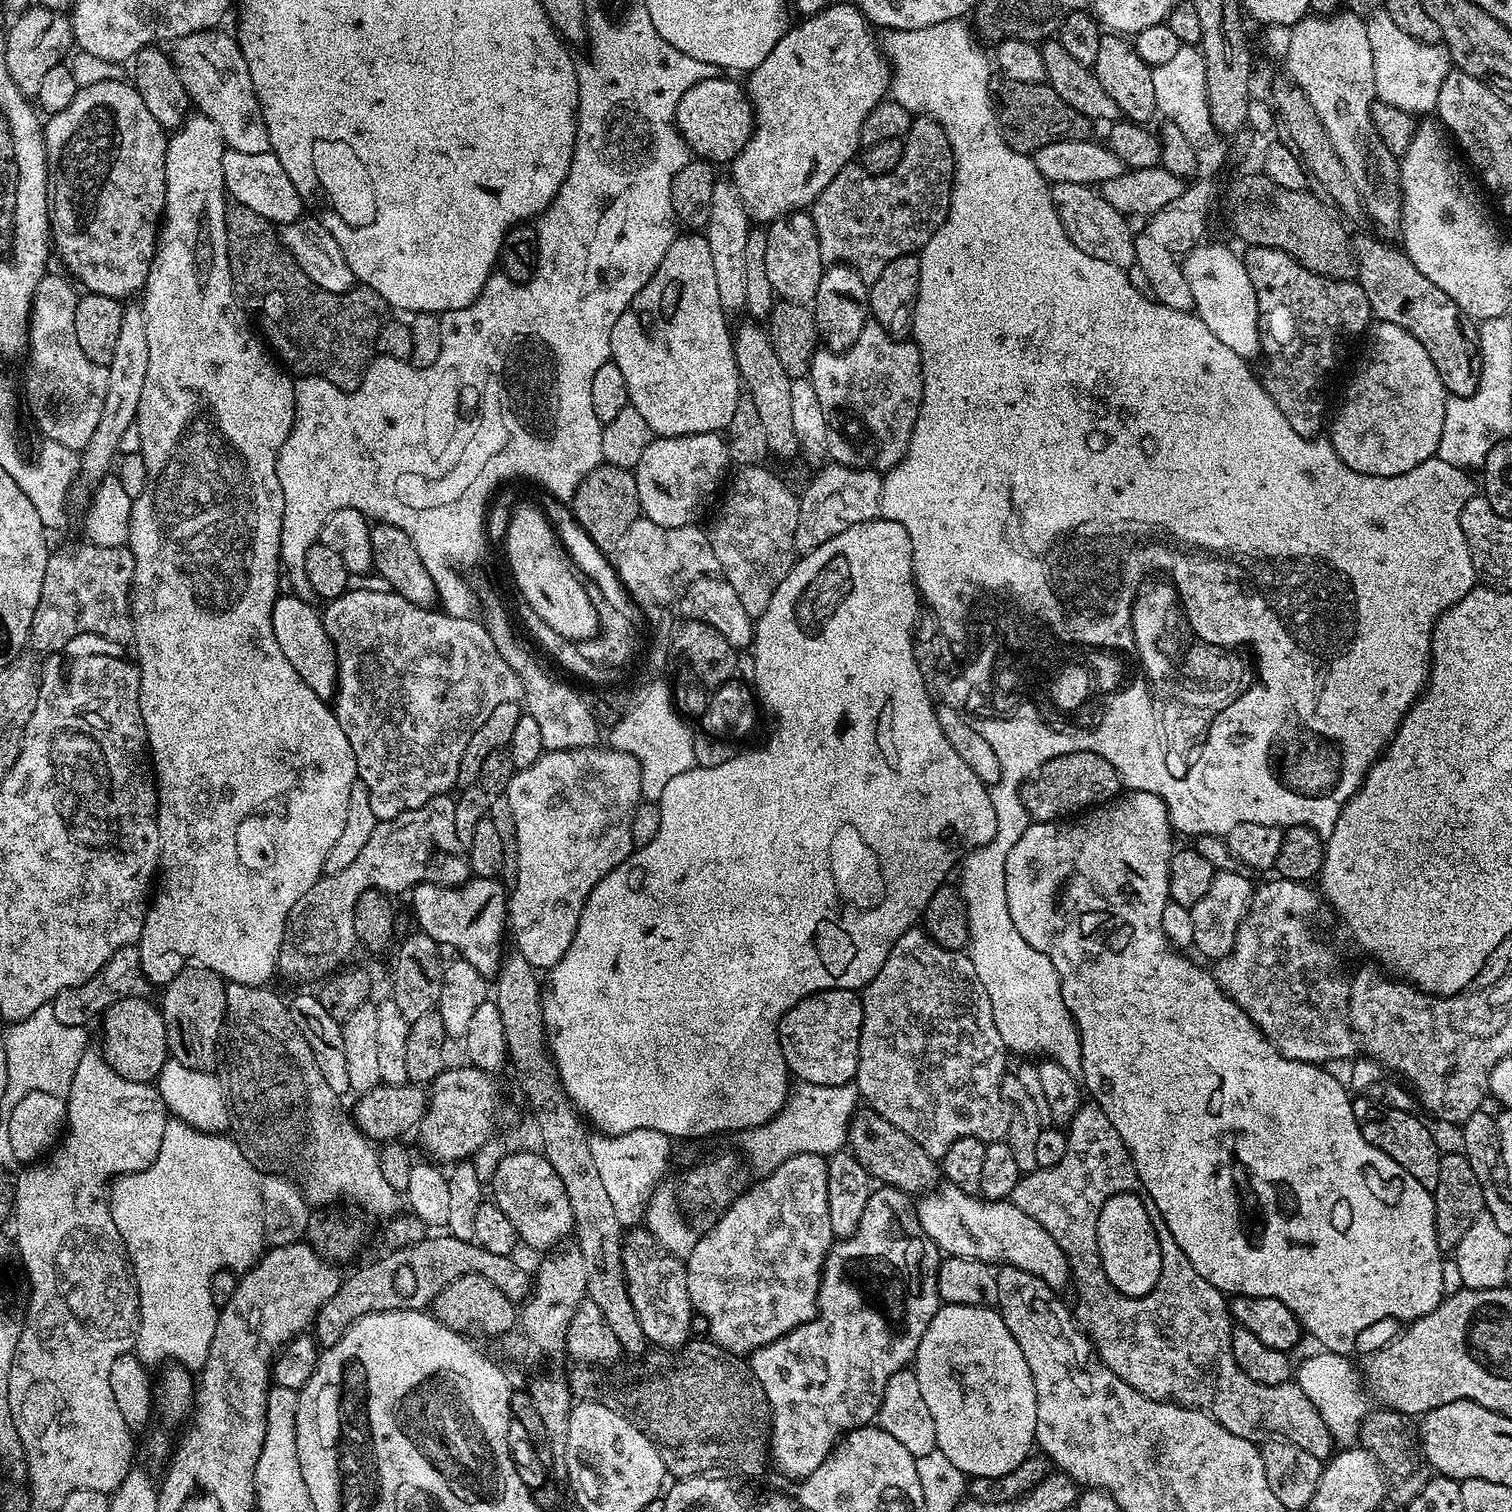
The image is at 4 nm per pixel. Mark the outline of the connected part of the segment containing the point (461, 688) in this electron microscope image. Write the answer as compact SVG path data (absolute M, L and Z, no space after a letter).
M356 588L342 593L338 598L327 601L323 605L322 615L326 634L332 639L332 645L336 647L336 694L334 697L334 711L338 718L338 726L342 726L347 741L350 742L350 750L354 752L356 763L356 775L359 783L366 786L370 794L370 810L374 810L374 818L381 820L393 820L398 814L409 812L428 804L435 796L451 793L457 787L456 779L462 762L462 754L466 754L466 746L470 746L470 738L474 738L474 730L486 722L497 706L502 702L517 702L521 699L522 689L518 674L498 654L498 646L490 638L487 627L479 624L476 618L454 618L448 616L442 610L433 610L428 606L421 606L402 598L391 590L379 592L376 588Z

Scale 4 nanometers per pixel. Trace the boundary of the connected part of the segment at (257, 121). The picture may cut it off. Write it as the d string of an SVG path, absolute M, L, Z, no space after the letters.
M224 30L195 32L175 41L170 55L195 111L218 126L218 134L222 134L228 148L242 150L242 154L269 151L270 134L266 134L266 122L262 122L254 82L250 82L248 63L242 58L240 42L235 35L227 36Z

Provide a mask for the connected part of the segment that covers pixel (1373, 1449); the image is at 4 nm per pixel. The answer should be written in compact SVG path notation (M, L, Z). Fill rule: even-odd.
M1376 1411L1369 1414L1360 1424L1358 1444L1378 1462L1380 1471L1384 1473L1384 1483L1390 1493L1390 1500L1400 1506L1407 1506L1414 1502L1414 1498L1418 1498L1418 1494L1422 1494L1422 1489L1434 1473L1420 1447L1417 1421L1413 1417L1403 1416L1400 1412Z

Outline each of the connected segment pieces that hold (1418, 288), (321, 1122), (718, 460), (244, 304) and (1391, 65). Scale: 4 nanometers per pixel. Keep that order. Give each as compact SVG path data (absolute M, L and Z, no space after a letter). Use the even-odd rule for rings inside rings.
M1353 235L1351 242L1352 256L1356 259L1355 279L1370 302L1373 317L1402 326L1402 330L1414 334L1414 338L1426 346L1426 354L1430 354L1449 397L1474 394L1482 366L1480 338L1475 327L1464 332L1465 321L1454 298L1450 298L1446 290L1438 290L1399 247L1391 248L1376 236Z
M228 982L225 983L224 989L226 990L226 1014L224 1015L224 1031L222 1033L222 1055L218 1060L218 1069L220 1068L218 1079L222 1087L224 1087L224 1097L226 1098L230 1121L230 1136L231 1139L236 1141L237 1146L242 1150L242 1154L246 1154L249 1162L261 1173L273 1176L287 1174L291 1179L295 1180L296 1185L308 1200L309 1205L332 1206L335 1205L332 1203L341 1196L342 1199L349 1200L352 1204L357 1204L362 1211L369 1212L372 1216L395 1217L402 1208L402 1193L385 1181L379 1165L379 1151L376 1148L371 1148L373 1145L369 1143L351 1119L340 1120L340 1112L336 1109L338 1094L334 1090L330 1090L326 1078L322 1078L322 1070L318 1070L318 1062L314 1062L314 1050L310 1050L310 1042L306 1042L306 1038L302 1038L302 1030L298 1030L298 1026L294 1026L292 1009L286 1003L286 1000L283 1000L278 993L271 992L271 987L259 984L234 984Z
M721 433L656 436L634 469L643 519L667 528L696 524L712 495L721 491L720 479L727 468L730 468L728 442Z
M235 202L225 207L224 213L232 291L236 293L240 307L254 321L267 347L275 353L279 363L289 373L297 377L326 378L326 382L338 386L343 392L353 392L364 381L364 371L377 355L376 339L378 330L389 315L388 303L377 292L363 286L353 286L349 292L322 290L317 284L310 282L306 274L302 274L294 257L281 244L277 229L266 226L262 214L254 214L250 206Z
M1383 10L1373 12L1367 17L1366 23L1370 34L1370 54L1374 54L1376 99L1413 114L1435 113L1438 90L1442 90L1446 74L1454 68L1444 45L1427 44L1418 38L1410 38L1410 34L1401 30L1394 23L1394 18L1390 18L1390 14Z

